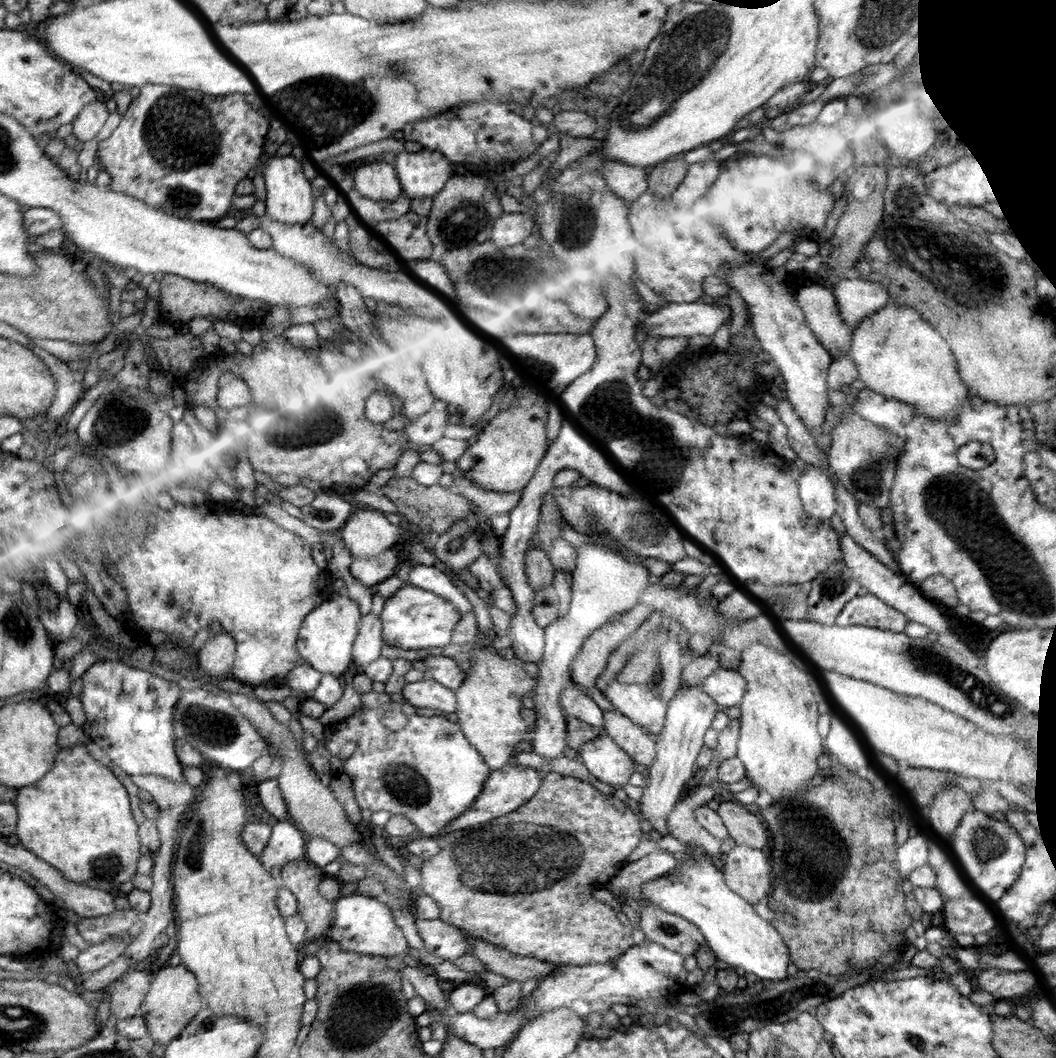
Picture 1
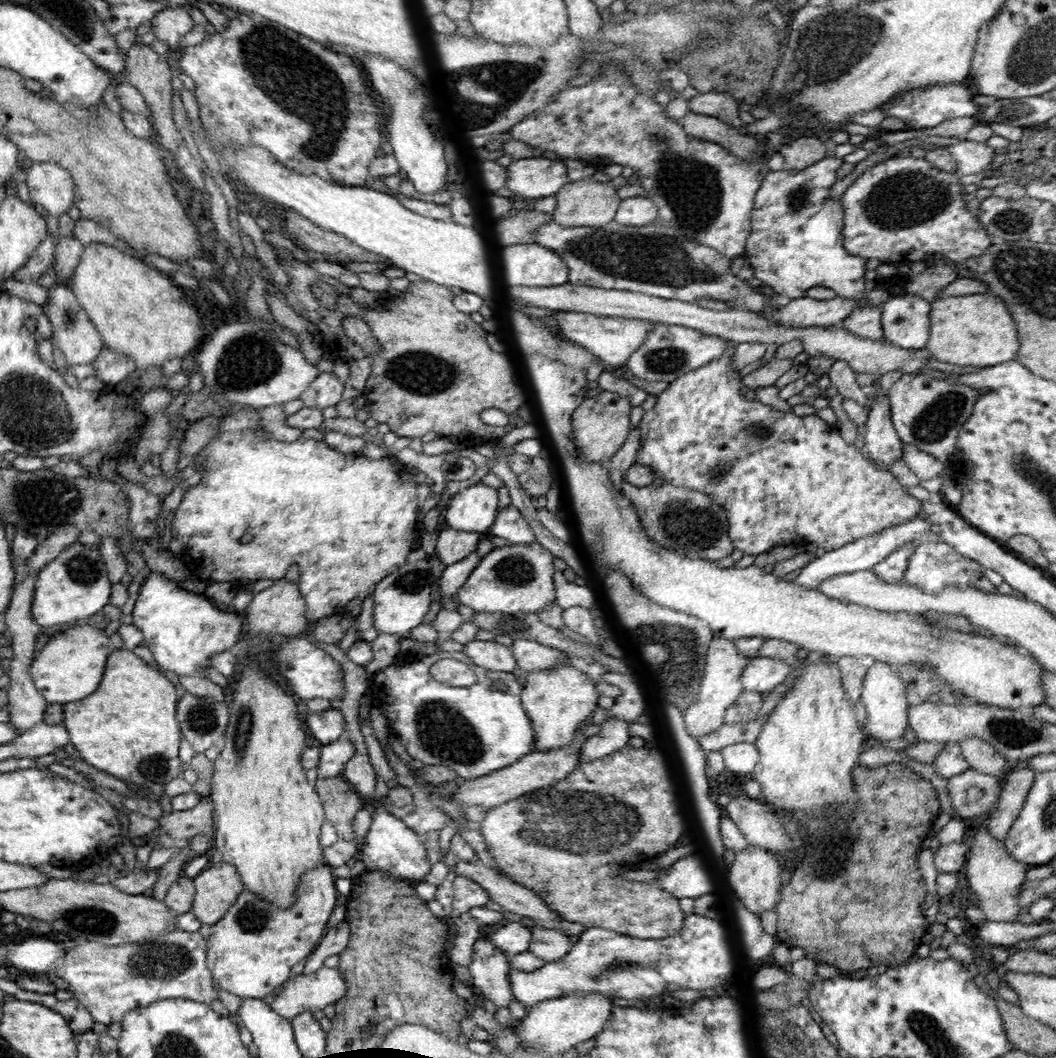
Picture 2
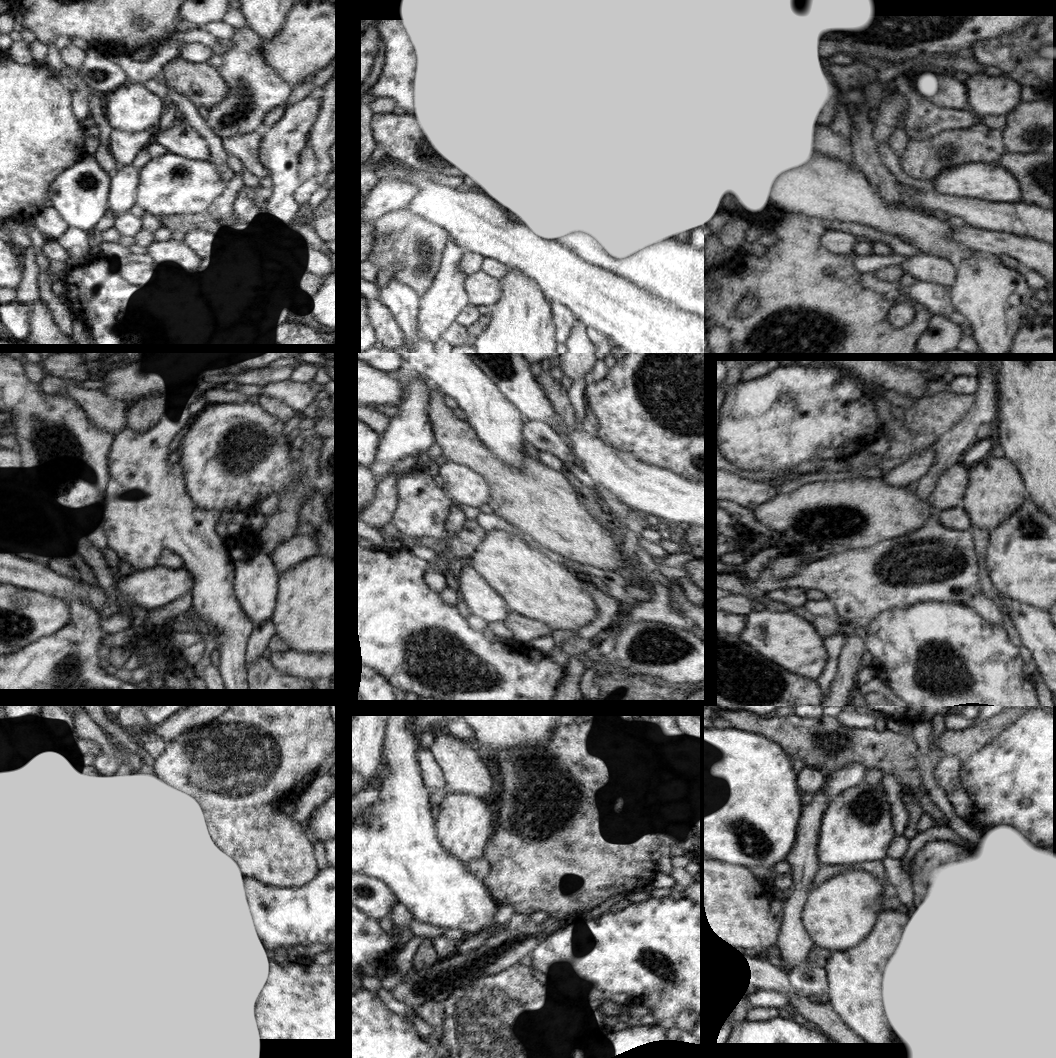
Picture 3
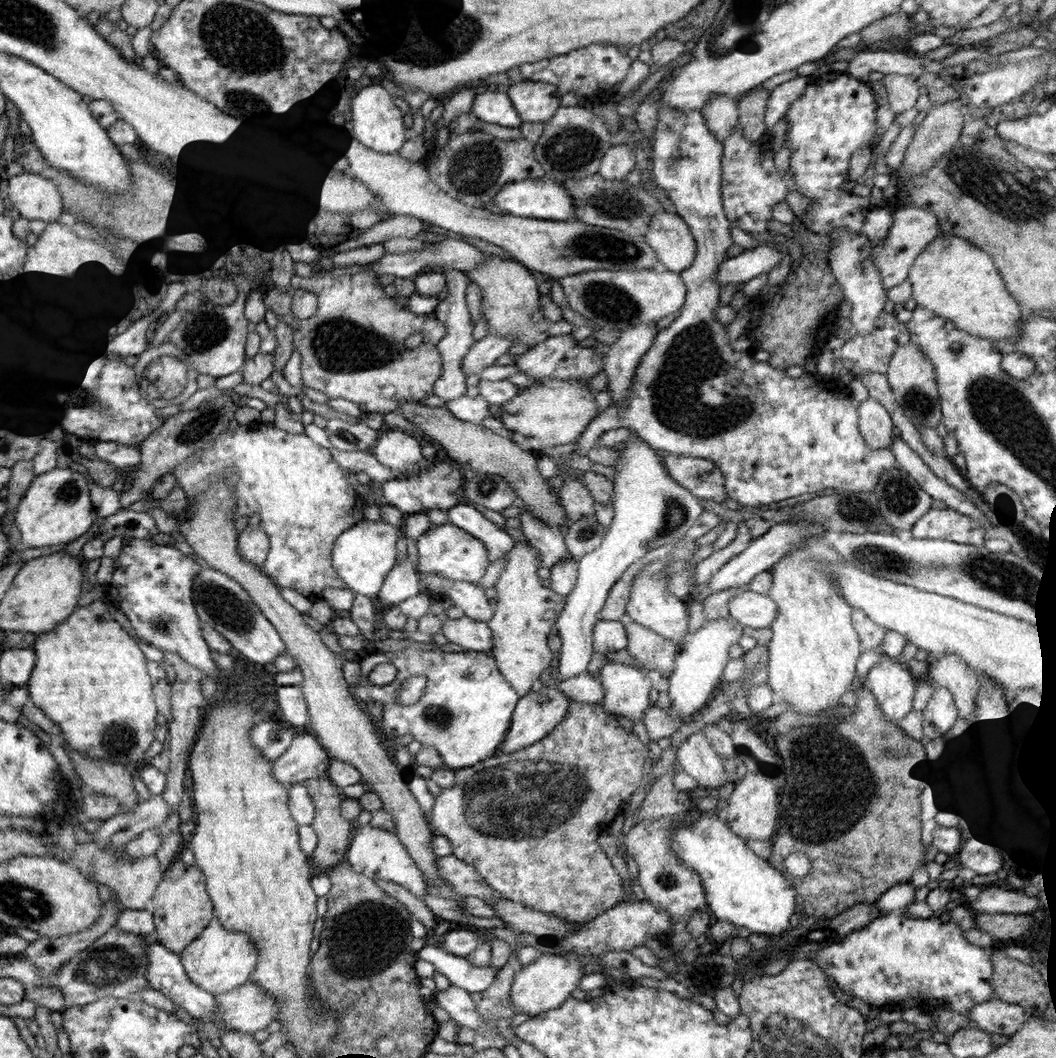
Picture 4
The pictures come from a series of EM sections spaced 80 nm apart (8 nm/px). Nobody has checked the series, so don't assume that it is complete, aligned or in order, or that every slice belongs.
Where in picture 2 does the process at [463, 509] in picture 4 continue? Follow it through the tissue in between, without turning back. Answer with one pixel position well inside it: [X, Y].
[511, 526]

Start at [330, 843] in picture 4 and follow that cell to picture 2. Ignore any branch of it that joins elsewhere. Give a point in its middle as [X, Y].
[341, 802]

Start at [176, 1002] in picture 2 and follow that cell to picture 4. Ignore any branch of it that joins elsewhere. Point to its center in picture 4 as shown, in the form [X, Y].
[127, 1049]

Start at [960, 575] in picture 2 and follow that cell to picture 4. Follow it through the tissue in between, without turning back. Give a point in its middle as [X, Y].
[937, 524]

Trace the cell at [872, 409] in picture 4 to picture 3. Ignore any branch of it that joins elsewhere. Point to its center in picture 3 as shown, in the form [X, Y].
[147, 511]

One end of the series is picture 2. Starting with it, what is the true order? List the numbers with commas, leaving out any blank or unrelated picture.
2, 3, 1, 4

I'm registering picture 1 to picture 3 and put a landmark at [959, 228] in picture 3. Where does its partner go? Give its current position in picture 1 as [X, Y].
[415, 317]

